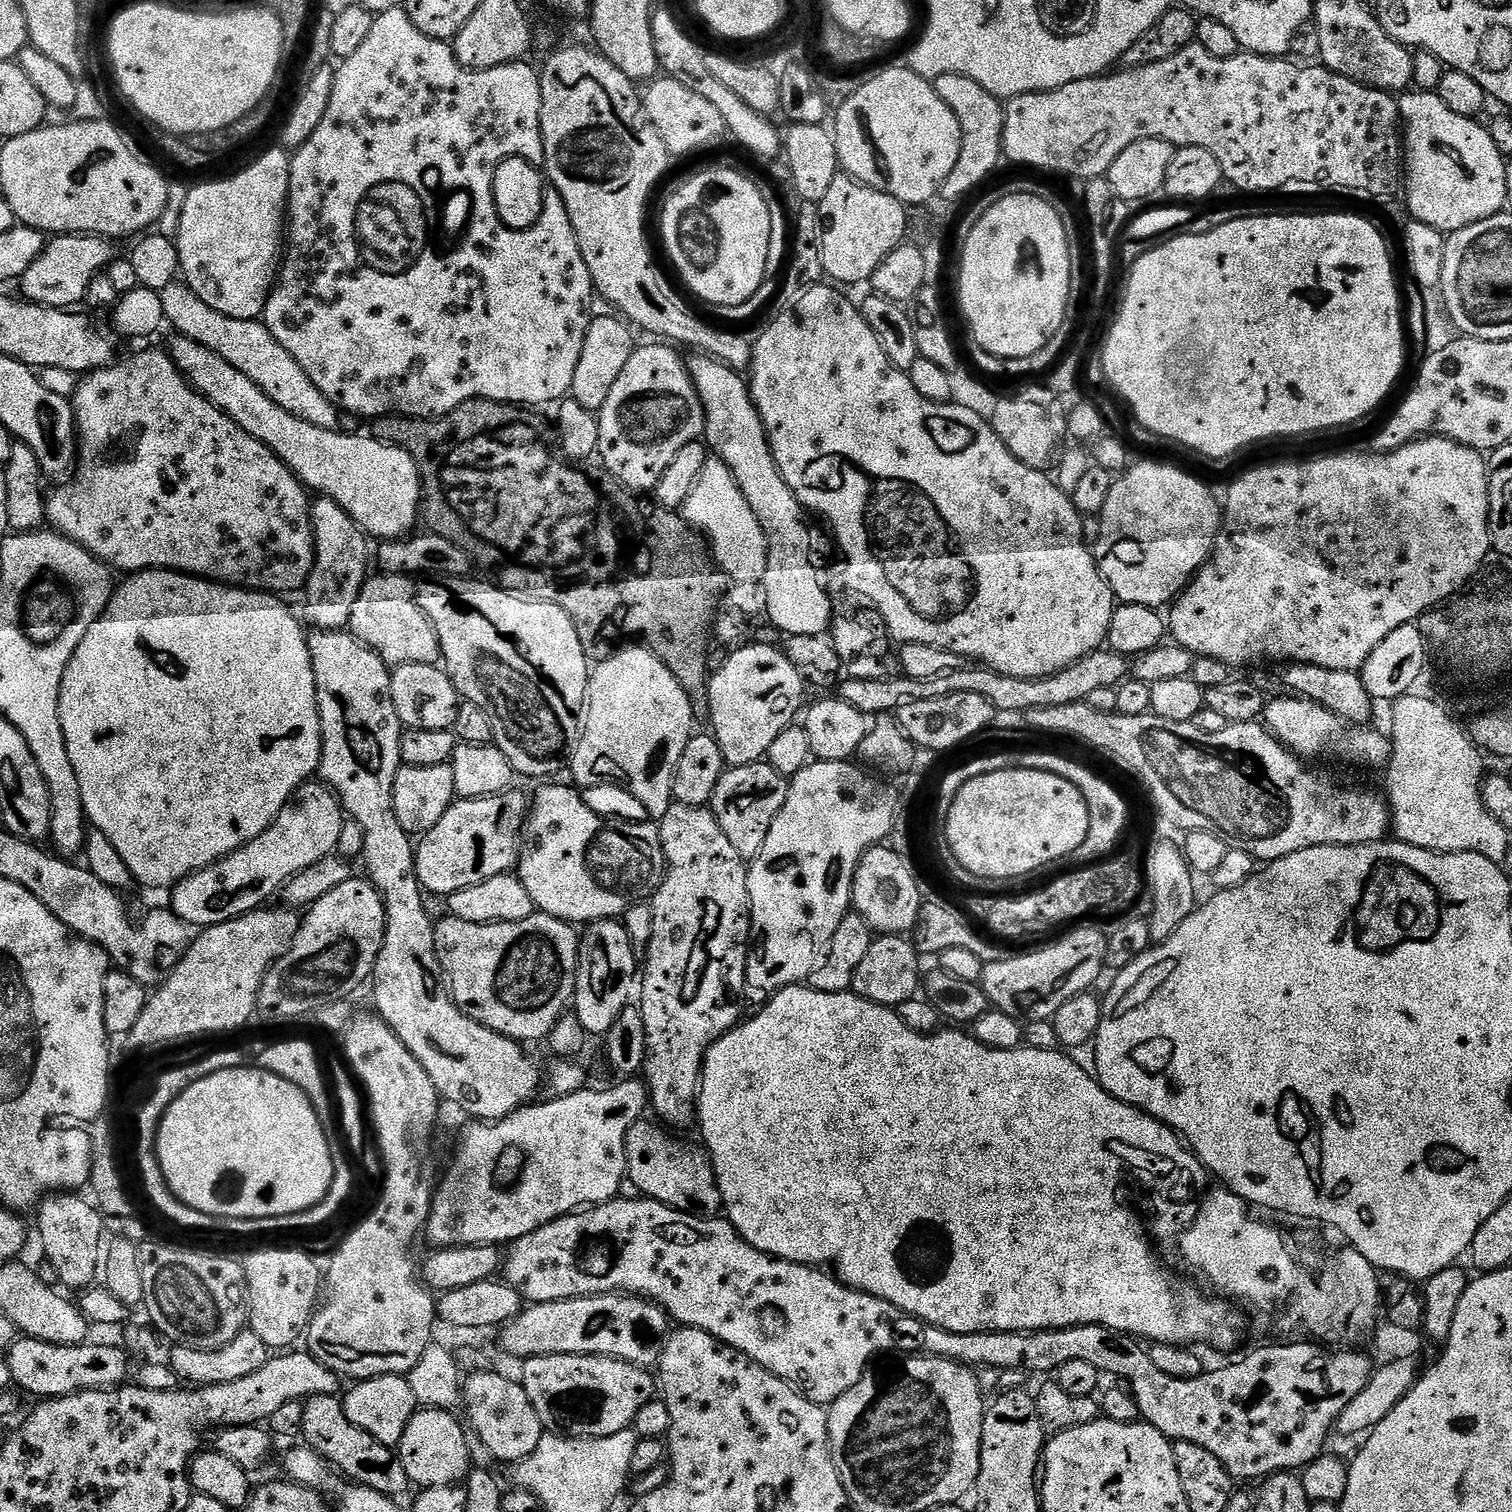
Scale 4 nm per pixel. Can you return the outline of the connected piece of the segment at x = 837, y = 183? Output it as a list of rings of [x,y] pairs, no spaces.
[[[838,174],[834,178],[826,198],[818,205],[818,211],[823,217],[818,260],[820,256],[820,264],[824,267],[825,274],[829,276],[827,279],[837,280],[837,282],[832,281],[837,285],[860,284],[863,280],[864,283],[871,281],[874,270],[878,270],[880,263],[894,249],[905,243],[908,234],[908,208],[903,202],[847,174]]]

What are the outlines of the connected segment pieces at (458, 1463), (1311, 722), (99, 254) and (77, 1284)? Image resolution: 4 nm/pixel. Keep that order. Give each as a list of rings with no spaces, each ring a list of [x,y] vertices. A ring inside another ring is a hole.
[[[421,1407],[406,1422],[406,1434],[402,1434],[398,1451],[408,1479],[417,1489],[450,1487],[467,1480],[472,1464],[470,1446],[466,1442],[465,1425],[460,1425],[454,1416],[451,1411]]]
[[[1285,695],[1285,700],[1276,700],[1267,705],[1262,717],[1269,732],[1281,744],[1295,750],[1301,757],[1328,756],[1331,752],[1338,755],[1348,755],[1356,764],[1387,765],[1392,759],[1392,746],[1387,735],[1371,732],[1368,726],[1352,726],[1347,728],[1333,712],[1326,710],[1313,700],[1297,698],[1295,695]]]
[[[56,234],[45,243],[42,254],[30,262],[30,268],[21,276],[18,287],[21,288],[23,299],[34,304],[44,304],[47,308],[75,309],[84,304],[84,295],[90,282],[101,270],[107,269],[109,262],[114,258],[112,252],[113,241],[103,236],[89,236],[87,234]]]
[[[71,1191],[45,1195],[38,1205],[36,1228],[40,1231],[43,1259],[54,1266],[63,1287],[83,1290],[93,1287],[102,1268],[102,1245],[105,1243],[106,1217],[91,1199],[83,1200]],[[40,1212],[40,1213],[39,1213]],[[101,1243],[101,1244],[100,1244]]]

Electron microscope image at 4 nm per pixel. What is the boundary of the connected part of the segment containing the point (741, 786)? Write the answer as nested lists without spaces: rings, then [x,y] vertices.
[[[767,762],[737,764],[729,767],[722,778],[718,778],[710,807],[718,818],[718,826],[722,826],[722,834],[730,838],[734,850],[738,850],[746,862],[751,862],[762,850],[762,842],[766,842],[766,834],[770,834],[774,818],[786,802],[788,785],[786,777],[778,774],[778,770],[774,770]]]

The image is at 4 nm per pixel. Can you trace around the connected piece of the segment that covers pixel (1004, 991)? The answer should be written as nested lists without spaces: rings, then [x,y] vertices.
[[[1076,926],[1073,932],[1068,932],[1065,934],[1061,940],[1056,940],[1053,944],[1048,944],[1045,948],[1040,948],[1037,952],[1024,952],[1021,956],[1012,956],[1012,954],[1005,955],[1004,959],[999,960],[998,962],[990,962],[985,964],[984,973],[980,979],[980,984],[984,989],[984,993],[988,995],[988,1003],[991,1005],[995,1011],[1005,1012],[1011,1016],[1015,1016],[1024,1022],[1031,1022],[1033,1020],[1051,1020],[1052,1016],[1058,1010],[1058,1006],[1062,1006],[1062,1002],[1070,1002],[1070,998],[1074,998],[1078,994],[1089,991],[1093,986],[1092,983],[1100,976],[1100,971],[1105,971],[1106,965],[1104,962],[1104,950],[1106,947],[1106,936],[1105,933],[1100,933],[1096,928],[1080,928],[1084,926]]]

